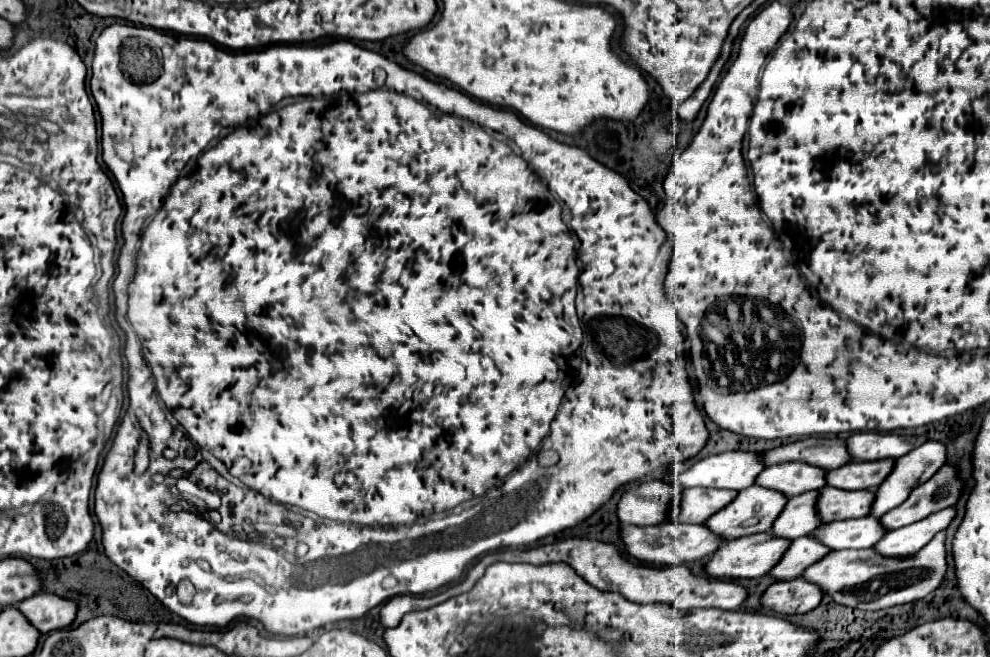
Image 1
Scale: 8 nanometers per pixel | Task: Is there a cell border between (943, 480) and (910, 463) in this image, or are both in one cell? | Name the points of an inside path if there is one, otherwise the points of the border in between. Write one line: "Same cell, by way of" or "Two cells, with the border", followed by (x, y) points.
Two cells, with the border (881, 519), (883, 514), (905, 502), (913, 488), (929, 480), (933, 474), (937, 473), (941, 466), (947, 463)

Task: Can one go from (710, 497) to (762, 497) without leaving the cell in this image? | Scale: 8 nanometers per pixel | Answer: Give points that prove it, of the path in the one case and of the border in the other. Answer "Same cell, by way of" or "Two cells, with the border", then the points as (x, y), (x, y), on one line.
Two cells, with the border (705, 523), (709, 518), (716, 515), (717, 512), (732, 504), (733, 500), (738, 496), (738, 491)

